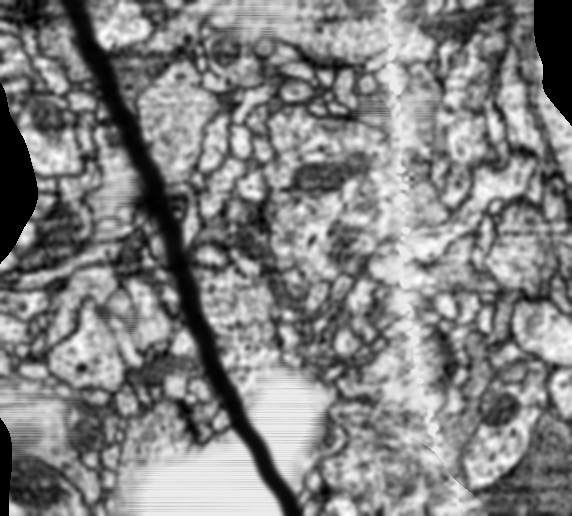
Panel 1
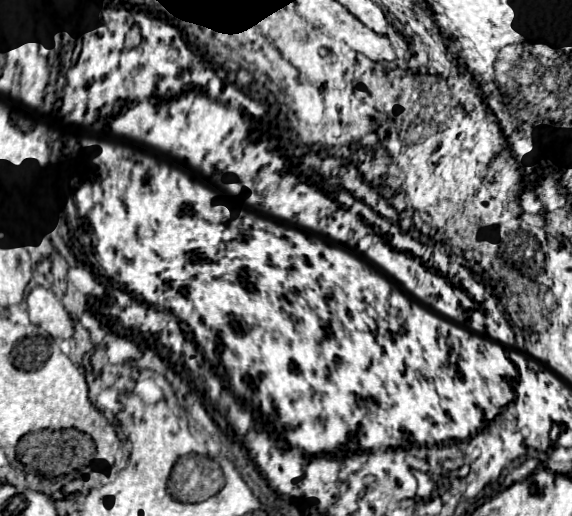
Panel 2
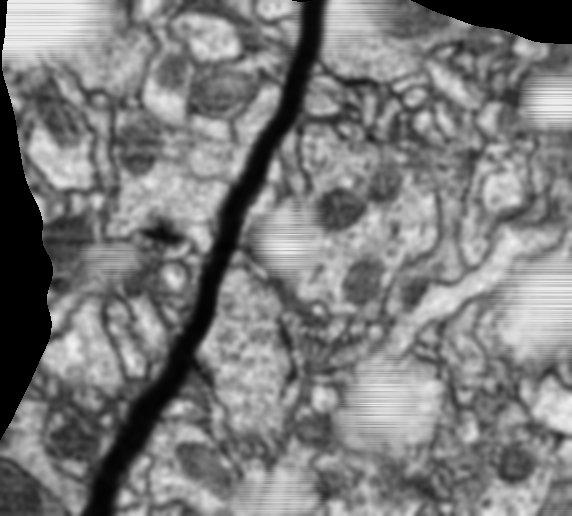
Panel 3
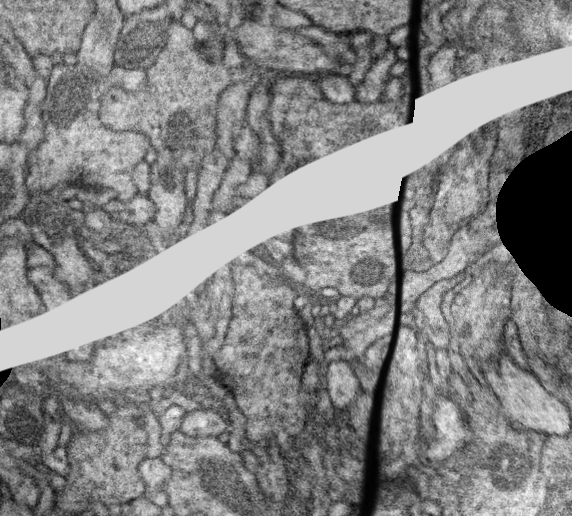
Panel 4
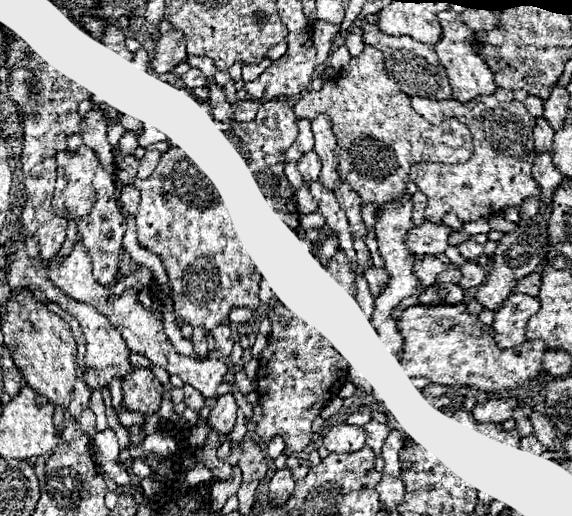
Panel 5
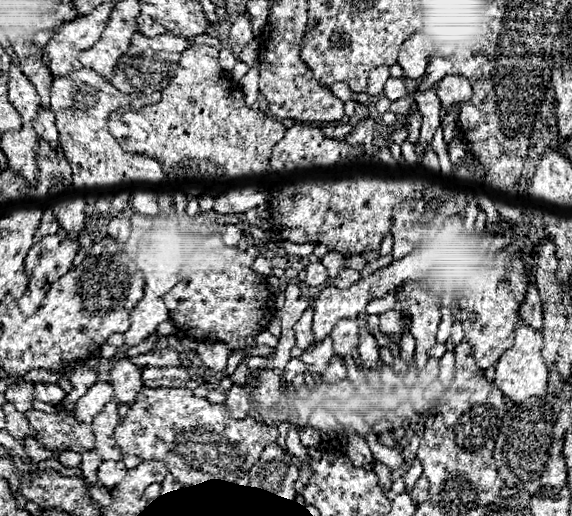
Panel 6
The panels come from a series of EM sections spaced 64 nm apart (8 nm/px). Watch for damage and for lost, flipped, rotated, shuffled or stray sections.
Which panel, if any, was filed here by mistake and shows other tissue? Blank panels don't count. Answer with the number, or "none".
2

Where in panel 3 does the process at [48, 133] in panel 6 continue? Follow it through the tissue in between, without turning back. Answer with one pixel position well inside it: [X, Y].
[100, 121]

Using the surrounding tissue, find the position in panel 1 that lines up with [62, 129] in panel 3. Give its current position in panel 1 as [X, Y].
[47, 118]

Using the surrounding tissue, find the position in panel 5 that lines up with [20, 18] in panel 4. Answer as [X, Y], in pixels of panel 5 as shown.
[556, 56]

